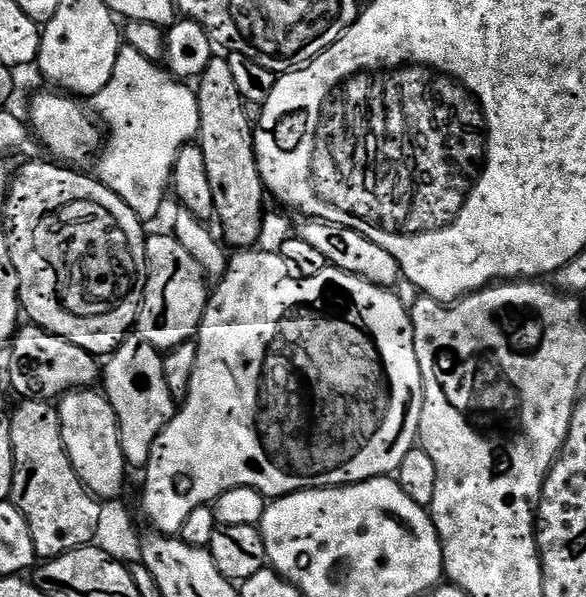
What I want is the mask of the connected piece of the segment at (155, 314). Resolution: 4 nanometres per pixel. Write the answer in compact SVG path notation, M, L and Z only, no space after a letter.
M149 235L145 239L148 270L144 277L140 316L136 320L140 339L161 350L182 346L182 342L193 339L199 333L210 295L210 284L202 266L190 258L190 253L177 242L175 235L167 235Z

